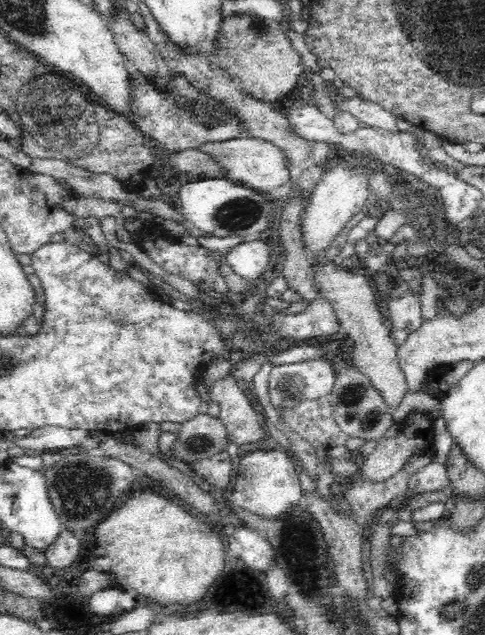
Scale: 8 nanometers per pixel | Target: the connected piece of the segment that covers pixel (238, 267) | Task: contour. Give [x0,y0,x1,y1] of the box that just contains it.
[226,238,270,281]

